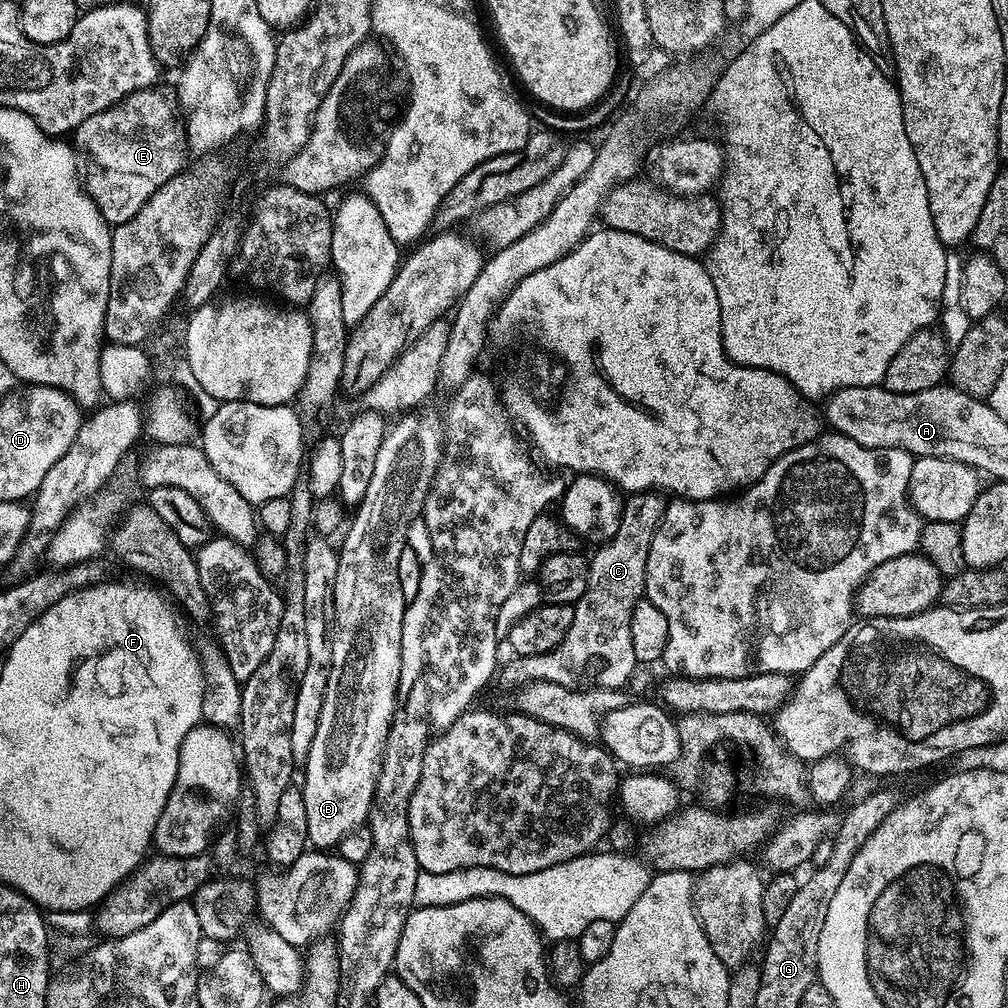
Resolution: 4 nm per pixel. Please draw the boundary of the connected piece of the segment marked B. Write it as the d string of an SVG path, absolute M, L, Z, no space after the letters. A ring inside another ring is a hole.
M413 410L399 417L396 425L389 427L384 434L382 447L378 449L378 459L374 461L374 474L370 477L370 487L366 489L366 498L354 510L356 516L352 525L347 525L348 533L344 536L344 545L339 545L338 551L338 578L334 578L334 602L330 609L330 639L332 642L332 669L328 672L328 685L326 686L326 698L322 698L322 714L318 714L318 730L314 730L314 742L310 742L310 754L302 765L304 772L304 802L306 804L306 834L309 845L316 850L332 850L339 845L340 840L356 828L365 827L368 811L374 798L374 790L378 782L378 774L382 766L386 740L390 734L392 719L396 713L396 695L398 694L398 682L402 670L402 622L404 621L404 609L406 607L406 595L404 596L404 584L400 581L400 559L406 556L407 528L415 519L422 516L424 503L432 484L436 481L437 472L444 458L446 445L446 428L440 425L440 420L432 412L425 410Z

